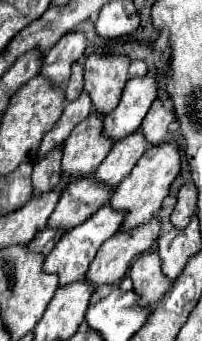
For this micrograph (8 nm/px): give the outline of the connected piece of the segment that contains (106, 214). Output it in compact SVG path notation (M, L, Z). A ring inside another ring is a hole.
M104 205L94 215L90 215L84 223L66 231L64 237L56 243L56 247L48 253L48 257L44 261L46 273L56 273L60 279L60 285L66 285L72 281L82 281L86 277L86 269L90 267L92 257L96 255L96 251L100 249L100 245L106 239L110 239L114 233L120 231L124 217L126 217L126 213L122 213L122 211L118 213L118 209L110 209L110 205Z

